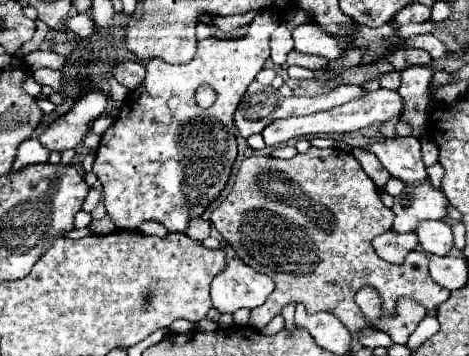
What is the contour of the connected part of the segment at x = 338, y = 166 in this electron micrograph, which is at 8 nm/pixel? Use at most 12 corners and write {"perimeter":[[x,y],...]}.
{"perimeter":[[348,151],[248,157],[210,219],[276,287],[374,329],[378,289],[428,311],[450,297],[428,255],[370,241],[394,215]]}

